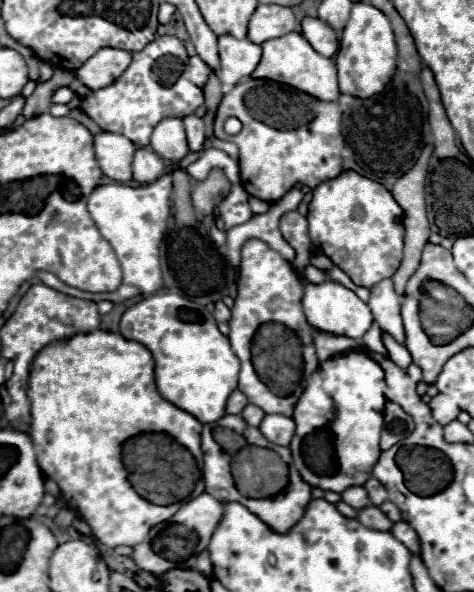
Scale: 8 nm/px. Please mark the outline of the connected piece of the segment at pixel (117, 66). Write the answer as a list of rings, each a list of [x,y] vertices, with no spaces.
[[[115,47],[99,49],[91,59],[81,65],[75,75],[89,89],[101,89],[113,83],[131,63],[131,53]]]

